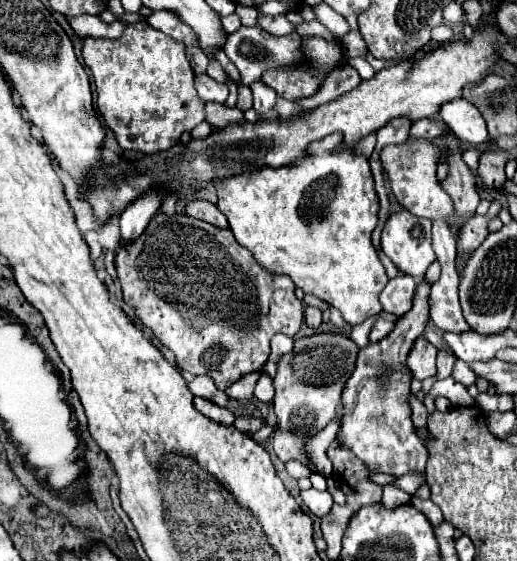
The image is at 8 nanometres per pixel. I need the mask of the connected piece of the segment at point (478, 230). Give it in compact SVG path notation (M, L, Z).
M497 198L497 200L491 202L491 208L489 208L489 212L487 212L485 216L473 216L473 218L465 224L465 228L461 230L461 238L457 240L459 264L471 254L471 252L467 252L467 250L475 250L475 248L485 240L485 236L489 234L489 232L487 232L487 224L489 224L491 218L495 218L495 216L499 214L499 210L501 210L501 202L499 202L499 198Z

